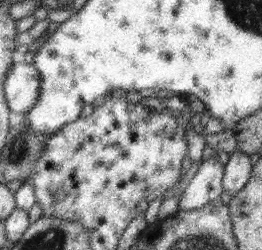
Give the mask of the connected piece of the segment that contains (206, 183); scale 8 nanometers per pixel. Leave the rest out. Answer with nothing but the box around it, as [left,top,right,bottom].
[178,157,224,211]

